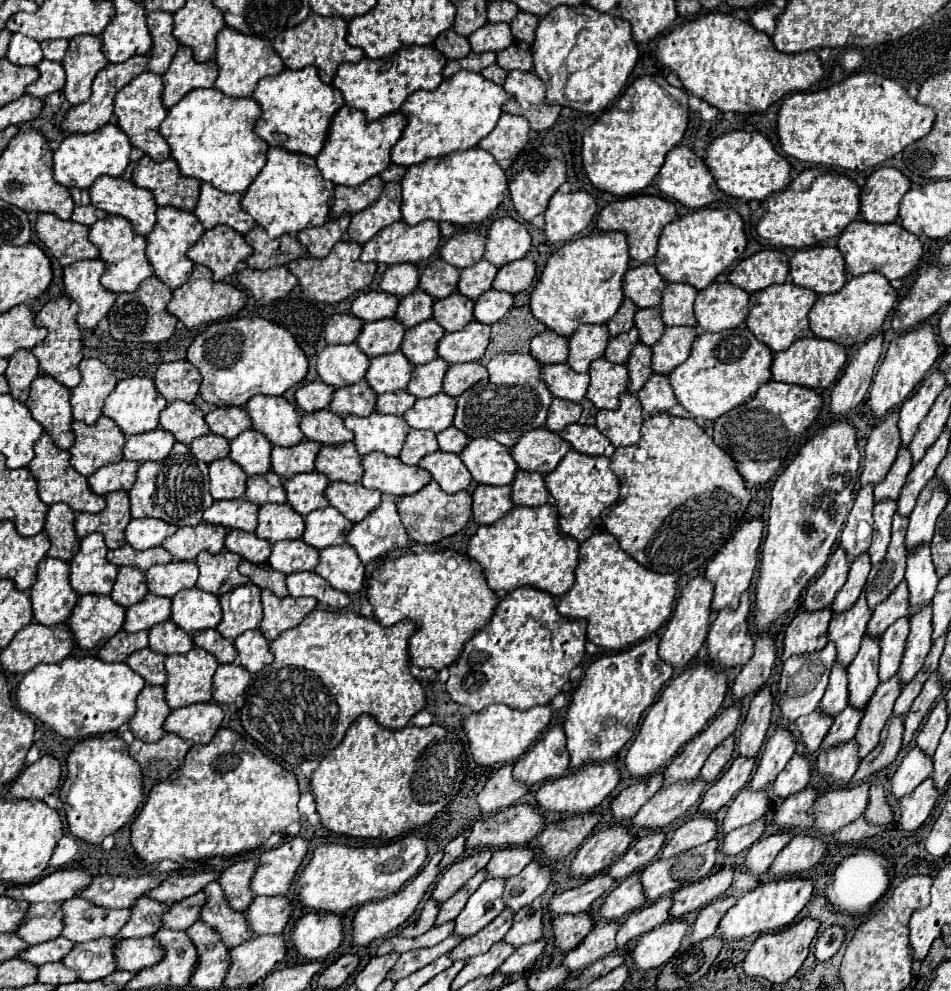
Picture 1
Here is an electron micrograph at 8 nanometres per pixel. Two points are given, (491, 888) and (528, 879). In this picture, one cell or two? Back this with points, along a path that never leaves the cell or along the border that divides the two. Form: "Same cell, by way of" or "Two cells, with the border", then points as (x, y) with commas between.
Two cells, with the border (506, 879), (505, 889), (502, 895), (506, 907)

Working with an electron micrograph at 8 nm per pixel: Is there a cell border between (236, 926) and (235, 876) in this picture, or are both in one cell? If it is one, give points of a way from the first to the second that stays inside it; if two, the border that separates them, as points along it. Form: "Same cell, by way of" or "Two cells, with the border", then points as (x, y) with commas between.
Two cells, with the border (218, 881), (231, 908), (239, 912), (245, 911)

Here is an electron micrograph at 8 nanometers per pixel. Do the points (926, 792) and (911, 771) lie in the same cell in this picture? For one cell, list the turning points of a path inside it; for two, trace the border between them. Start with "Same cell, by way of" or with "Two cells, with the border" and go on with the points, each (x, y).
Two cells, with the border (900, 799), (903, 799), (907, 794), (912, 794), (913, 790), (916, 790), (917, 786), (919, 786), (921, 782), (924, 782), (927, 778), (931, 777)

